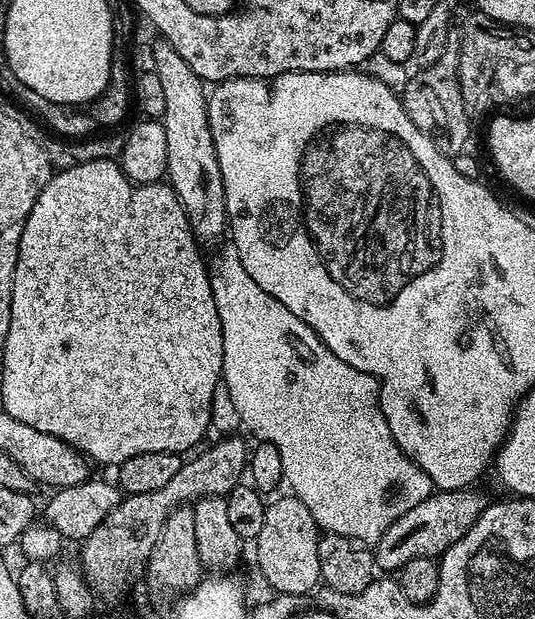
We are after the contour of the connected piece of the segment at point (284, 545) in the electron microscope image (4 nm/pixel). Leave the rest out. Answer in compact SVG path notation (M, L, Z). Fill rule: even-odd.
M293 494L286 495L267 504L261 534L257 534L253 542L255 560L259 563L259 572L263 575L264 582L272 588L272 593L306 597L314 593L321 584L317 558L321 529L313 514L309 514L305 502L301 502Z

